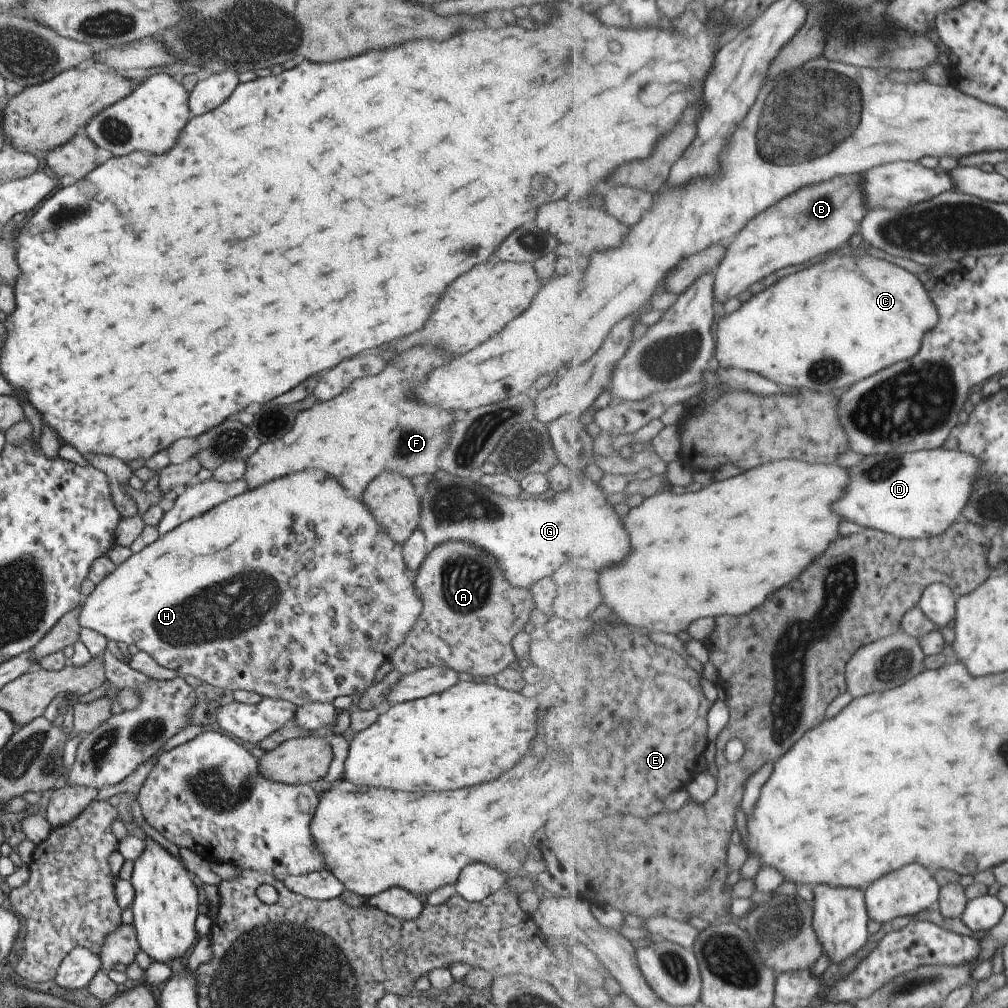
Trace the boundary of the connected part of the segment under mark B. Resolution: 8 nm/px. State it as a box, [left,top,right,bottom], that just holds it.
[714,173,870,303]

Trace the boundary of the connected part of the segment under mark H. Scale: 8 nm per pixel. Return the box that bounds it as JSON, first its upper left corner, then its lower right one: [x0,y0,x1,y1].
[78,469,422,707]

